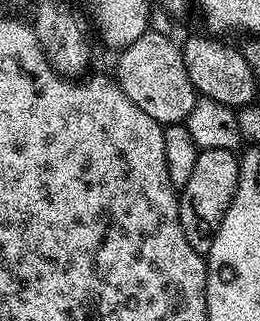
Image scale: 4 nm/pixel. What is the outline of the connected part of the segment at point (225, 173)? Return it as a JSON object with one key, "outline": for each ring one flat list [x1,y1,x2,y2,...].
{"outline":[[206,149,198,154,198,162,194,162,194,170,190,173,190,182,179,189,180,225,182,234,186,234,186,242,194,246,199,256,207,257,210,246,218,234,218,226,222,226,222,218,226,218,226,210,230,210,230,202,238,190,240,177,240,156,230,149]]}

